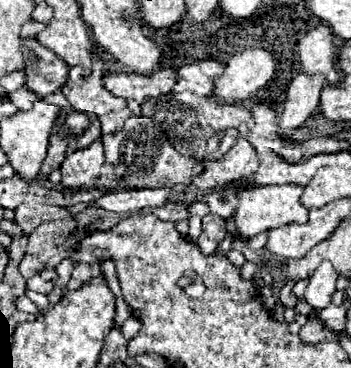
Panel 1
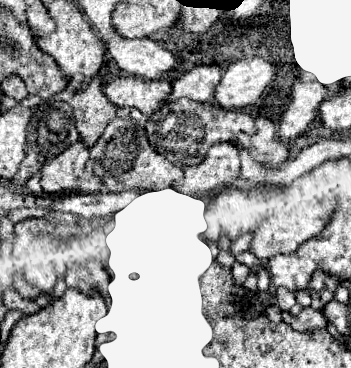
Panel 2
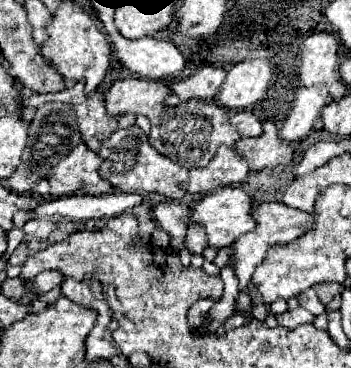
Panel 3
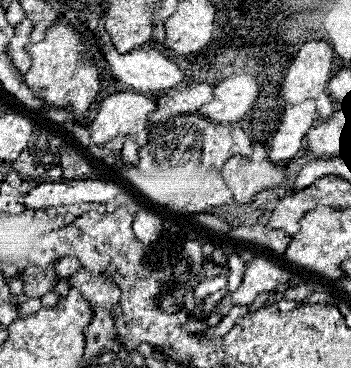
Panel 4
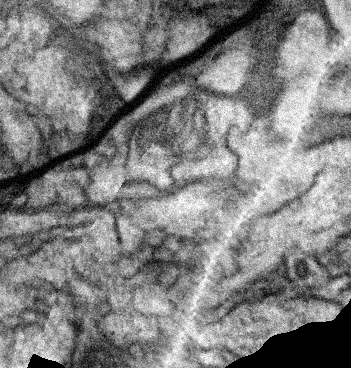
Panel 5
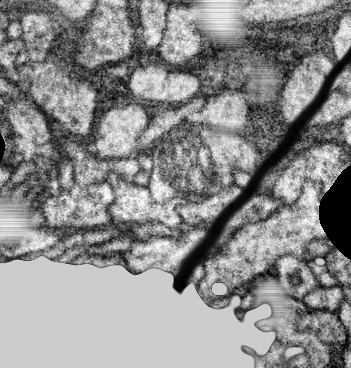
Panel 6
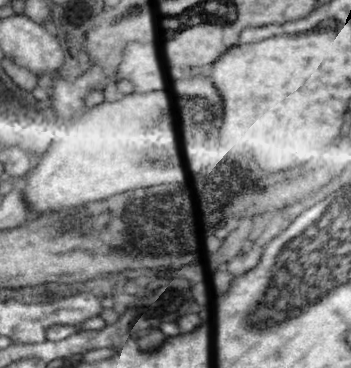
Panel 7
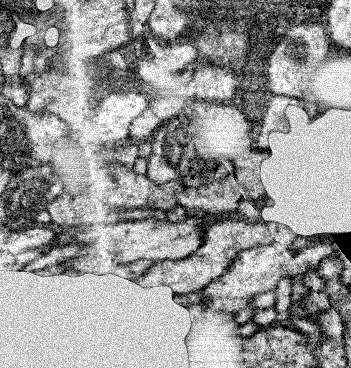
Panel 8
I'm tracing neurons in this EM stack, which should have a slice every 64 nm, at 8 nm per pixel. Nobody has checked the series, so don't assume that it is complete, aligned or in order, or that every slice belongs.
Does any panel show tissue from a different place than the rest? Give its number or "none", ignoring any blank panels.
7

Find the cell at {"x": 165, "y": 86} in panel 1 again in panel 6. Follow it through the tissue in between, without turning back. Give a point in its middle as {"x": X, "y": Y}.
{"x": 115, "y": 138}

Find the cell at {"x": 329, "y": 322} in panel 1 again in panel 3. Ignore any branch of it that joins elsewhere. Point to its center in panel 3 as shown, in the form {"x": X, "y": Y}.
{"x": 340, "y": 338}

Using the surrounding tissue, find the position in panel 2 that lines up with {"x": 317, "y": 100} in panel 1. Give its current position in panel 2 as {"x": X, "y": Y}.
{"x": 321, "y": 104}

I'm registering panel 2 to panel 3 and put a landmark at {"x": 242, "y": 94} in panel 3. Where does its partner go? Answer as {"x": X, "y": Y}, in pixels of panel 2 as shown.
{"x": 235, "y": 96}

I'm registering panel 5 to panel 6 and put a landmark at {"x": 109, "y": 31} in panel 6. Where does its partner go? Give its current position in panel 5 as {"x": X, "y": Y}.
{"x": 105, "y": 42}

